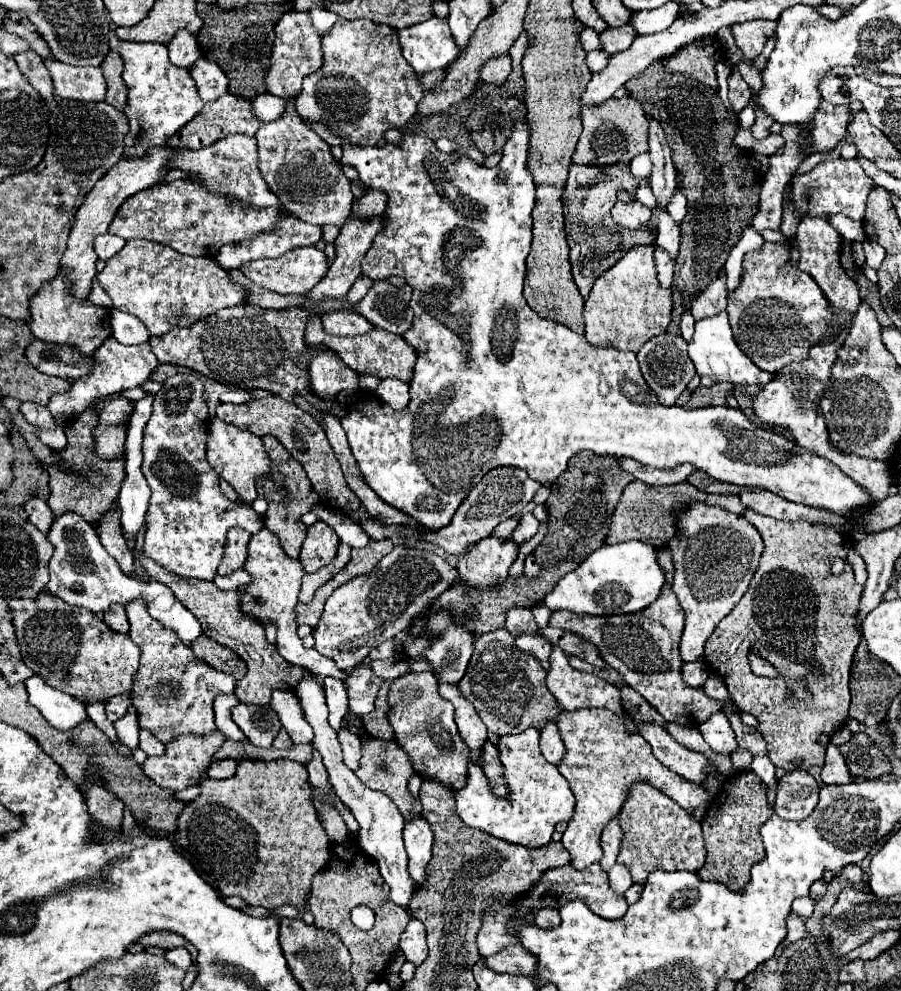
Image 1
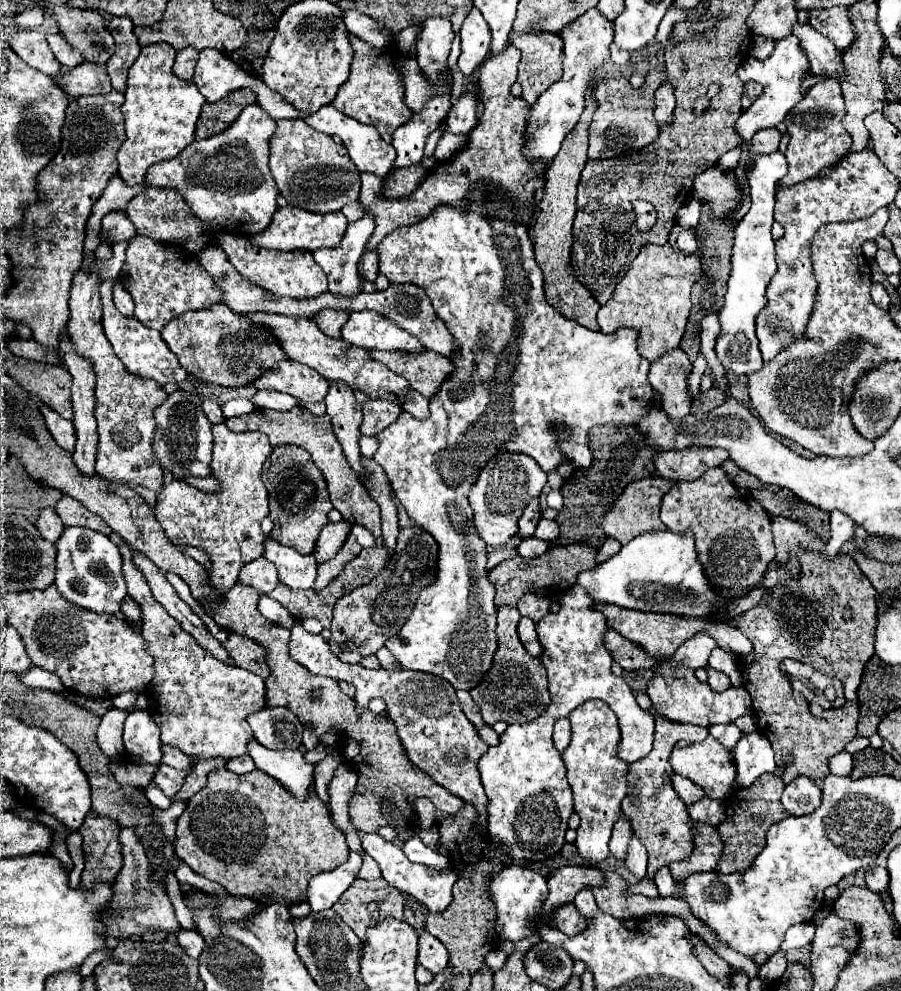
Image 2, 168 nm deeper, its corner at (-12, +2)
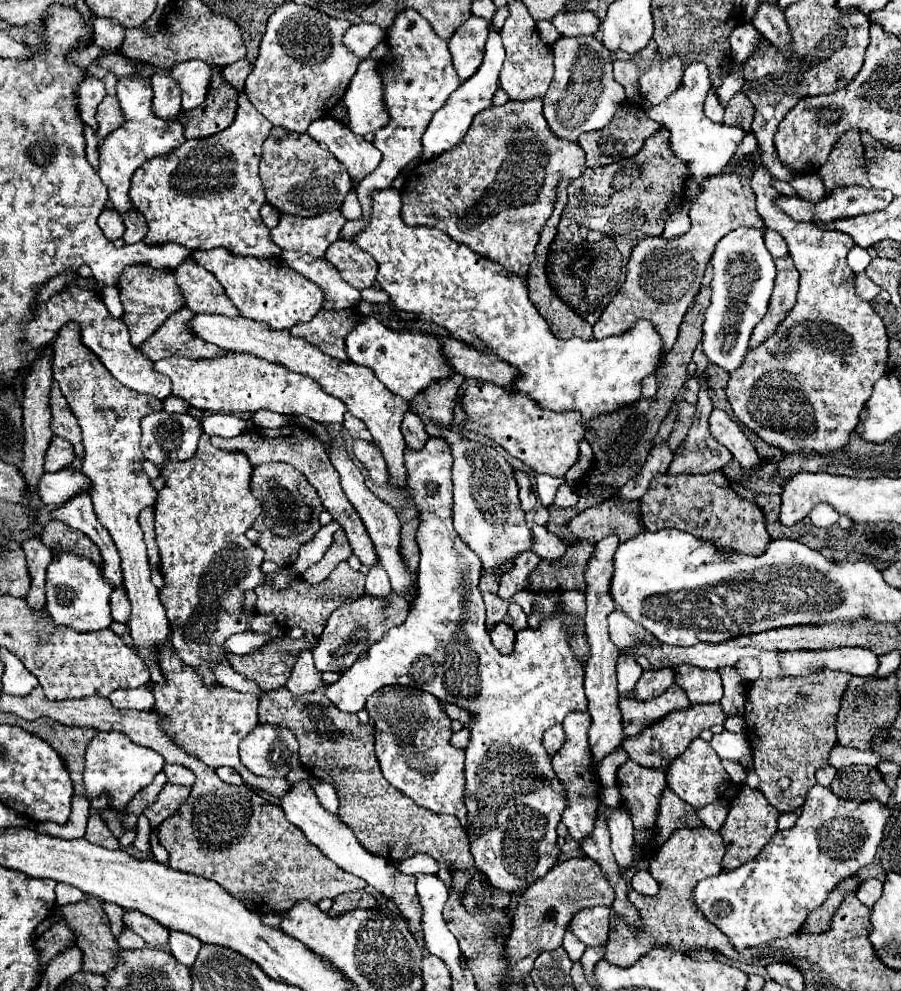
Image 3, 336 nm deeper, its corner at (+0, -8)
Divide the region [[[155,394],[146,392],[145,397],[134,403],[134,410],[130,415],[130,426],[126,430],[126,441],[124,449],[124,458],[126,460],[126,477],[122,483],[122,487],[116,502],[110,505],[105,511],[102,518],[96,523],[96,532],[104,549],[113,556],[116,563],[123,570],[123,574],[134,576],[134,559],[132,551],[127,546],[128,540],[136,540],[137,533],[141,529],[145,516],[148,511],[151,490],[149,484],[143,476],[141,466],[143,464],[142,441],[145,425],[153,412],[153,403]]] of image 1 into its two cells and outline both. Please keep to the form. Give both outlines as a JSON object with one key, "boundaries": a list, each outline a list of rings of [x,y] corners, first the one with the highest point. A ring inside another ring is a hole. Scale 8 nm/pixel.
{"boundaries":[[[[146,392],[145,397],[139,399],[134,403],[134,410],[132,415],[130,415],[130,426],[126,430],[126,441],[124,449],[124,458],[126,460],[126,477],[122,483],[122,487],[116,500],[118,507],[120,508],[120,530],[121,535],[126,538],[126,540],[136,540],[137,533],[141,529],[145,516],[148,511],[151,490],[149,484],[143,476],[141,466],[143,464],[143,453],[142,453],[142,441],[143,433],[145,430],[145,425],[153,412],[153,403],[155,399],[155,394]]],[[[113,502],[96,523],[96,532],[104,549],[113,556],[123,570],[123,574],[134,576],[134,559],[127,546],[128,540],[121,535],[120,508]]]]}

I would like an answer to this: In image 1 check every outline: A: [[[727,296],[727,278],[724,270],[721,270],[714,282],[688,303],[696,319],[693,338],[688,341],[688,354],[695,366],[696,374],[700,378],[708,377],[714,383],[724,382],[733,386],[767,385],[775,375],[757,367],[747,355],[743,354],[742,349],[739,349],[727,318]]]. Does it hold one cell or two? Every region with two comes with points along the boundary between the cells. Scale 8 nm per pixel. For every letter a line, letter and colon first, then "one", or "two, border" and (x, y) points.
A: two, border (725, 311), (723, 310), (714, 315), (696, 320)

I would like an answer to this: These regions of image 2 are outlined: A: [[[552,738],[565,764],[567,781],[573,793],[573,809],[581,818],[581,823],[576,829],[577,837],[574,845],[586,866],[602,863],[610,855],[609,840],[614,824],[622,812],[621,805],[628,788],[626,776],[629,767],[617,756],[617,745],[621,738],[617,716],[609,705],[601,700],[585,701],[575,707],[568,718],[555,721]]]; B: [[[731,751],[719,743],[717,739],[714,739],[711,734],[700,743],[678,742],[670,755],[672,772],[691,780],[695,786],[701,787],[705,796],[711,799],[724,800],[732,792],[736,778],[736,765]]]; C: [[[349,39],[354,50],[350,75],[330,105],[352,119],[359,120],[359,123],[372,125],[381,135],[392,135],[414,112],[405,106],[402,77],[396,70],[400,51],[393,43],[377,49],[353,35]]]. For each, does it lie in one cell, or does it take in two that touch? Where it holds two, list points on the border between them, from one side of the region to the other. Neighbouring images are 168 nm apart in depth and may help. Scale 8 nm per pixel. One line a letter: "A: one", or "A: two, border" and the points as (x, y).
A: two, border (568, 717), (571, 730), (570, 740), (567, 743), (566, 749), (561, 753)
B: one
C: one

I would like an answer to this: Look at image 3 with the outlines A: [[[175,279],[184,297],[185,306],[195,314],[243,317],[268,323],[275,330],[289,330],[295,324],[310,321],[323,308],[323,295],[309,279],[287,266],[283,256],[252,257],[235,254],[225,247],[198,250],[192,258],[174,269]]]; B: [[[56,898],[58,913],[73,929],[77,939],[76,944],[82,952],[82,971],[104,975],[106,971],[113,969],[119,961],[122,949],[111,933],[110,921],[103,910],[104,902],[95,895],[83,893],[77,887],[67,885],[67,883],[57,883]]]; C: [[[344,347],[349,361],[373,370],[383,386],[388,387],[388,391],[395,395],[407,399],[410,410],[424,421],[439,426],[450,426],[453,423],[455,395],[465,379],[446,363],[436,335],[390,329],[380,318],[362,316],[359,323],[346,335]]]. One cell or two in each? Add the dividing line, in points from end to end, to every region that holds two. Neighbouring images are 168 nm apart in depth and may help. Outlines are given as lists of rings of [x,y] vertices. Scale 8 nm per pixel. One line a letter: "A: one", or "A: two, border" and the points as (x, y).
A: two, border (192, 258), (214, 276), (240, 315)
B: two, border (86, 894), (76, 902), (65, 903), (58, 907)
C: two, border (454, 373), (435, 379), (409, 401)

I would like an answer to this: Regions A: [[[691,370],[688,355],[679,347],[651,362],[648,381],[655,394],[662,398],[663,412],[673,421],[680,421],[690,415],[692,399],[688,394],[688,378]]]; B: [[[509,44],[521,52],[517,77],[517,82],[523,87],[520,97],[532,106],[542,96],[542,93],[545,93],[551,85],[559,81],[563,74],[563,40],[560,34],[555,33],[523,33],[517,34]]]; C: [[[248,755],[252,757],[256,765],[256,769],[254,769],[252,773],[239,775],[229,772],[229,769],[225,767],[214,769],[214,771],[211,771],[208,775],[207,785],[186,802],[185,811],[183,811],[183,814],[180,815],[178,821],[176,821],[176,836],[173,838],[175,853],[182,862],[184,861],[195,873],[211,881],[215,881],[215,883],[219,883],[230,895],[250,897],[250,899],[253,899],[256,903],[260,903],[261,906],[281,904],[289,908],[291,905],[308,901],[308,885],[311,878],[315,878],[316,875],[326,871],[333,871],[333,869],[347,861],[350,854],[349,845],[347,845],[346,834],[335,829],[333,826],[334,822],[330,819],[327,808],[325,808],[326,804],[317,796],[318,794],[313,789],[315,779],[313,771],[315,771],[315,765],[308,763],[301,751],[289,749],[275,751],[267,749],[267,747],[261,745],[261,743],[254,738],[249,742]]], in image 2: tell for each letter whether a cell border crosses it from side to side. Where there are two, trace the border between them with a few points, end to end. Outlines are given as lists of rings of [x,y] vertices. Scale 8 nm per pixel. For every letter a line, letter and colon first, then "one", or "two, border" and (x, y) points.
A: one
B: one
C: two, border (256, 769), (272, 776), (297, 799), (305, 799), (313, 789)

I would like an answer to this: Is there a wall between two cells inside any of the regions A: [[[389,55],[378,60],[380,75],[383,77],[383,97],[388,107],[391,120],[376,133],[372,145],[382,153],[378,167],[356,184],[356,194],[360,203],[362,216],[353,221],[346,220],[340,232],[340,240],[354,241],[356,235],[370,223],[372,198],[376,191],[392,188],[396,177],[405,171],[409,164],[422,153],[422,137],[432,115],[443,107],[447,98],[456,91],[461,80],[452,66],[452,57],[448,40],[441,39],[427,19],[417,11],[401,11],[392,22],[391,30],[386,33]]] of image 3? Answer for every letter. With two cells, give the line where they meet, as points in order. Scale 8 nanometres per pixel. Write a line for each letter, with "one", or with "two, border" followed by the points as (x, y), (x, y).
A: one

